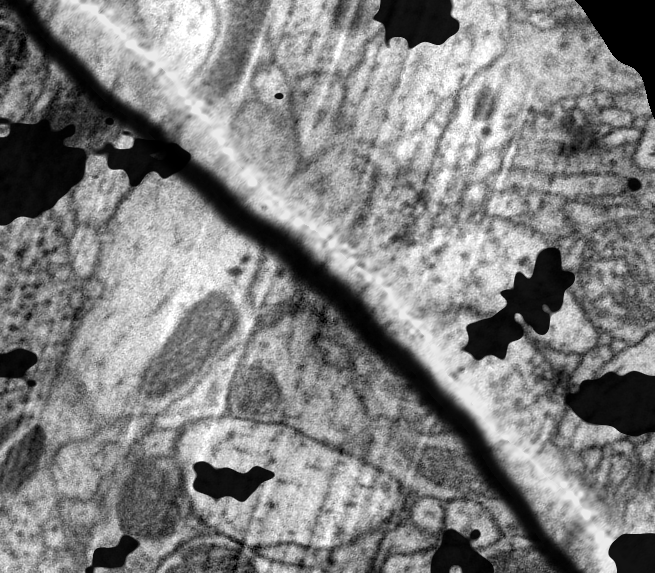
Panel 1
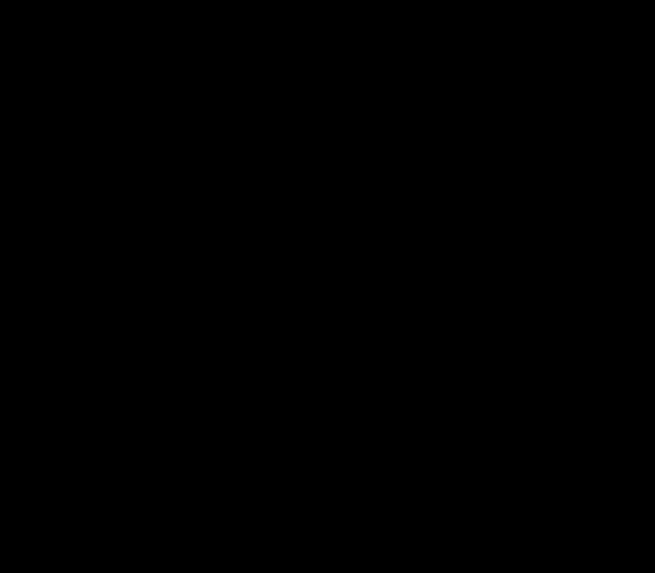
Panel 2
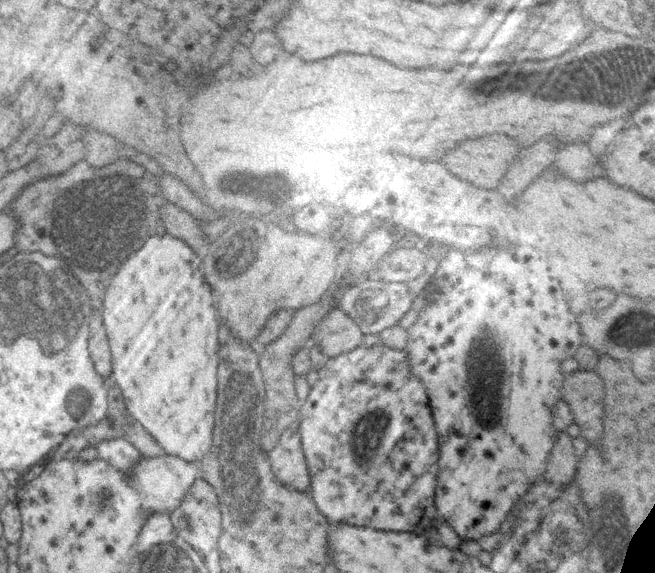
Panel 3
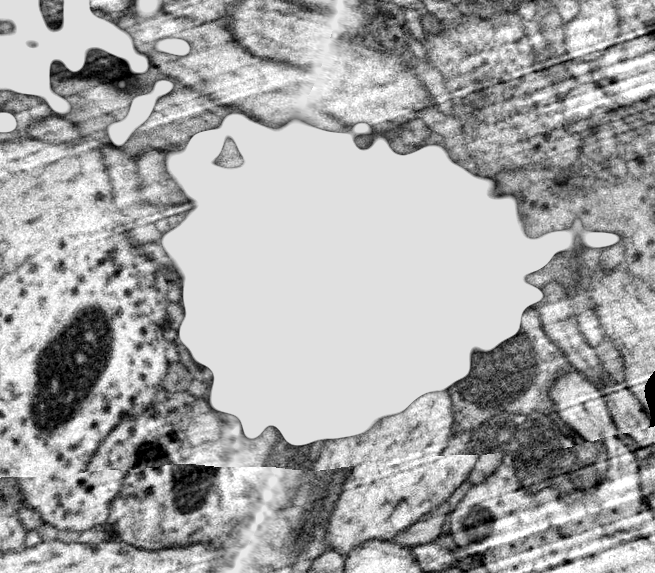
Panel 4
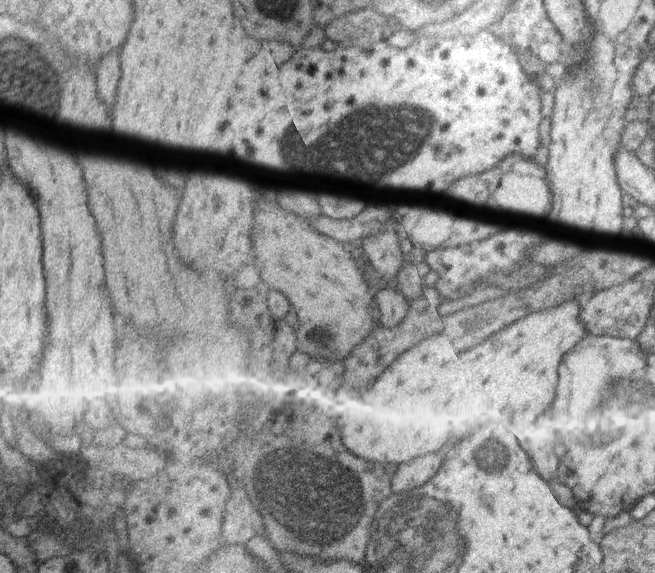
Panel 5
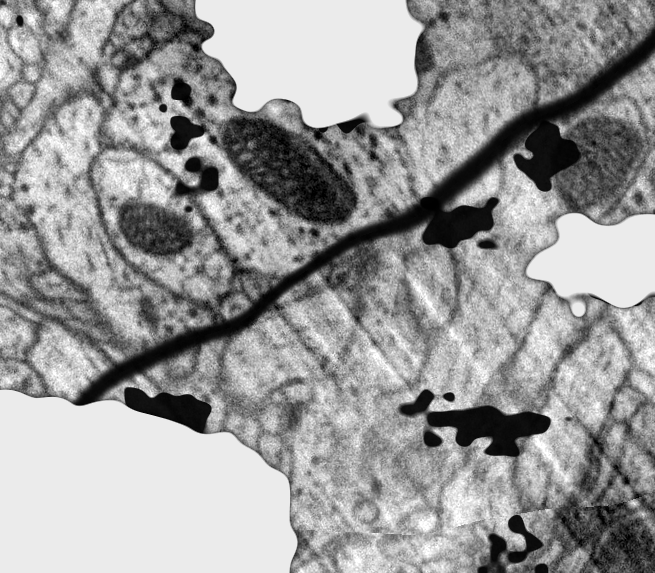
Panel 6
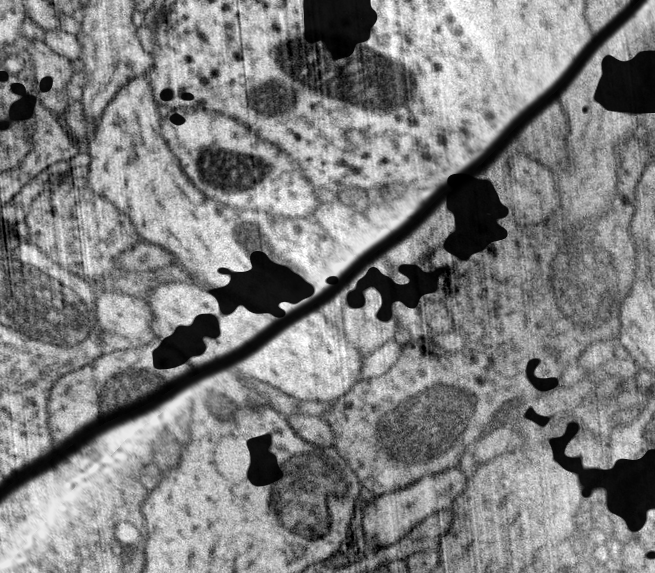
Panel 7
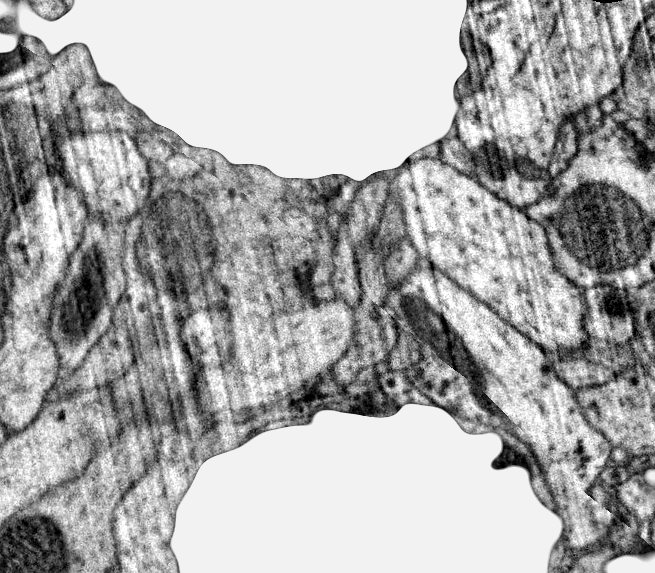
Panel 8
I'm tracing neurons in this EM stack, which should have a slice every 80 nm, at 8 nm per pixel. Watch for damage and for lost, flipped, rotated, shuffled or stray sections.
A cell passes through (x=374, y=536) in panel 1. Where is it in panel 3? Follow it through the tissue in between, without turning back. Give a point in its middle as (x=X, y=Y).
(x=116, y=417)

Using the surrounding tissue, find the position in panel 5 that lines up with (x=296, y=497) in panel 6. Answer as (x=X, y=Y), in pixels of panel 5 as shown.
(x=230, y=419)

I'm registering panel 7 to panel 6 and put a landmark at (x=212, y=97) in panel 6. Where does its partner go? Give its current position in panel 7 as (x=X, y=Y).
(x=250, y=26)

